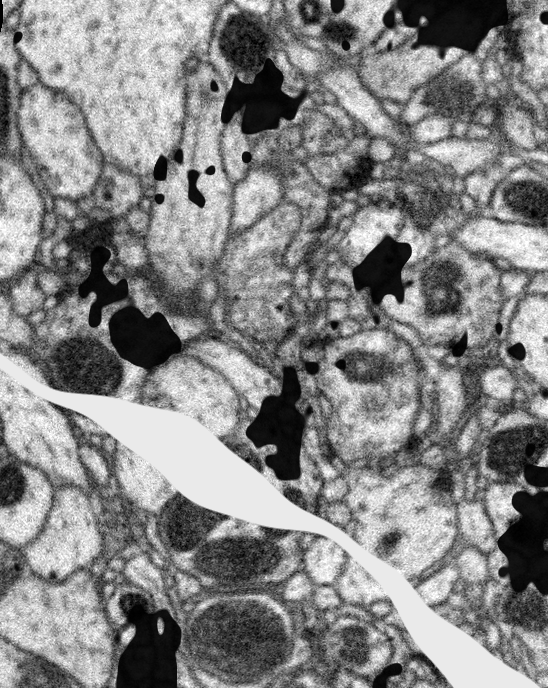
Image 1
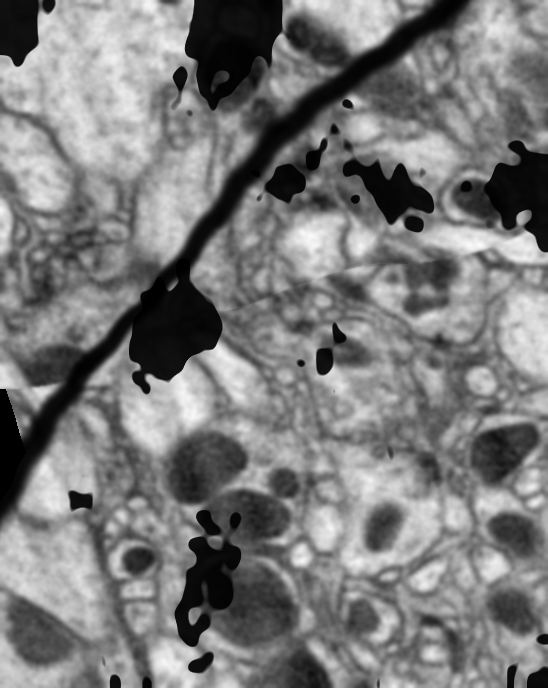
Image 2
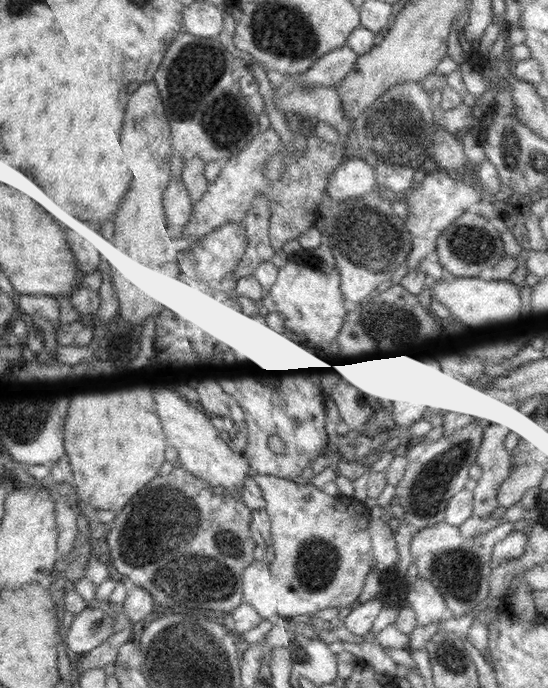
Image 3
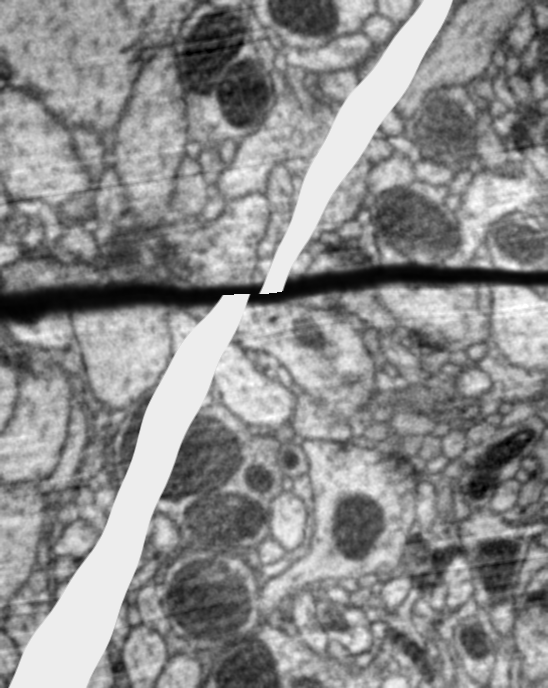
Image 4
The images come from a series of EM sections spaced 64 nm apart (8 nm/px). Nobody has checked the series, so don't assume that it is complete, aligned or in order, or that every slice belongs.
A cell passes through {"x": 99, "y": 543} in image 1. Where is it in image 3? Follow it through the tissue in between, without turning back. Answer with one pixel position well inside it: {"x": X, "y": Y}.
{"x": 24, "y": 552}

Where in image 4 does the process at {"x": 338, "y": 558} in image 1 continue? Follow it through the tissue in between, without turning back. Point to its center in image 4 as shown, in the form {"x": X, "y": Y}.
{"x": 288, "y": 516}

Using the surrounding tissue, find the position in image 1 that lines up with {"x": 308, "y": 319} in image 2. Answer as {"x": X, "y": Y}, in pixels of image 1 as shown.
{"x": 323, "y": 332}

